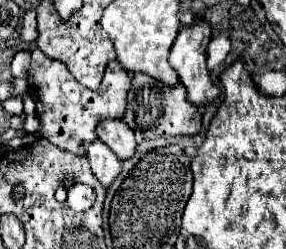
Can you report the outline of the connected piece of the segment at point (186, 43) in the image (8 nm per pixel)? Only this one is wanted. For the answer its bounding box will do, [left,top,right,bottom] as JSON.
[170,19,220,105]

